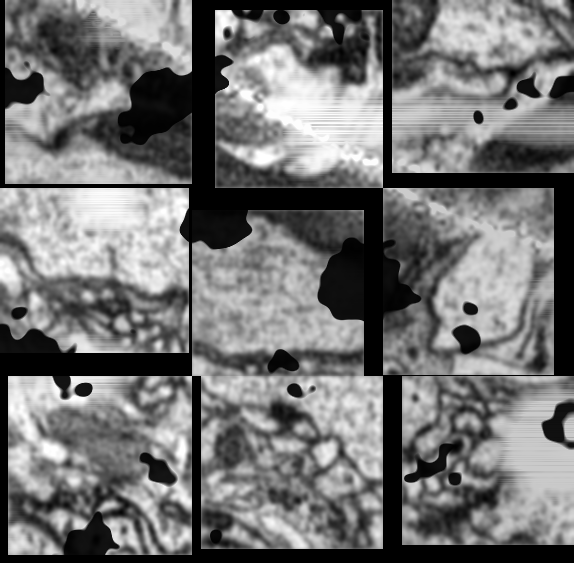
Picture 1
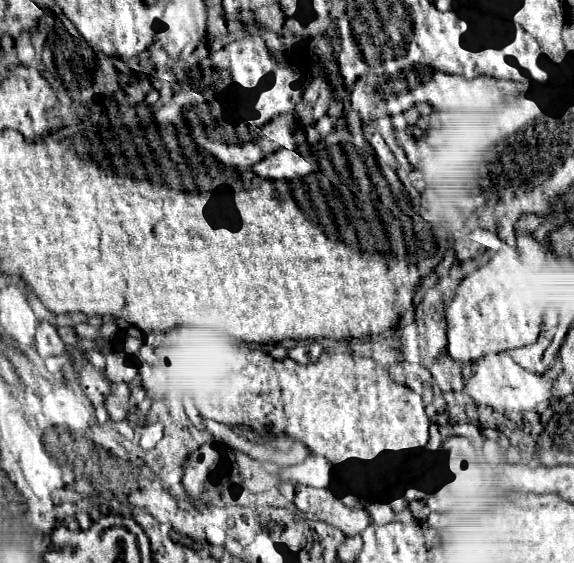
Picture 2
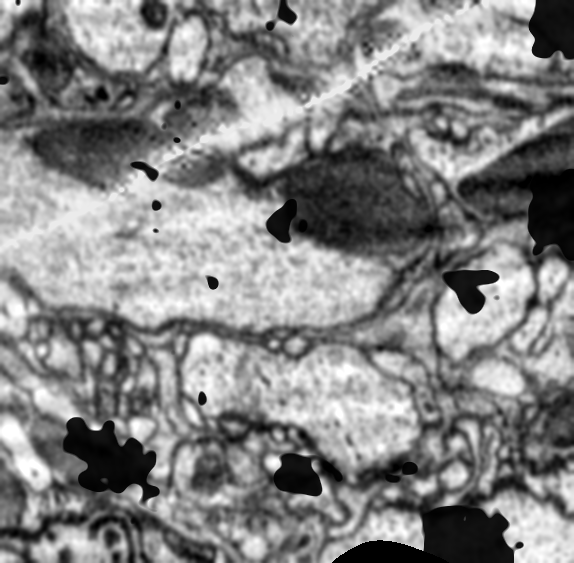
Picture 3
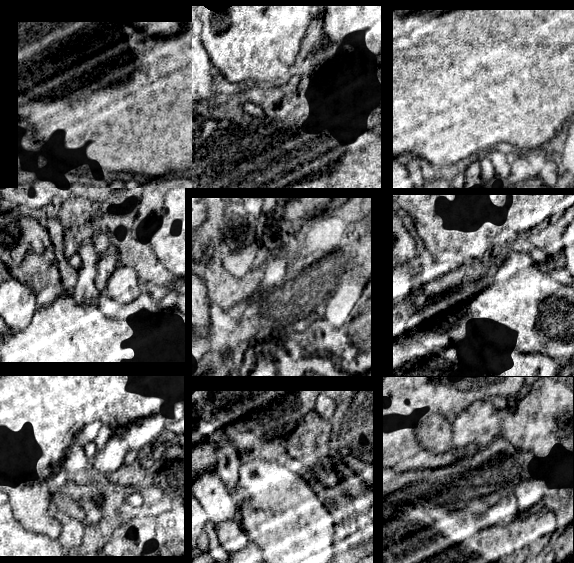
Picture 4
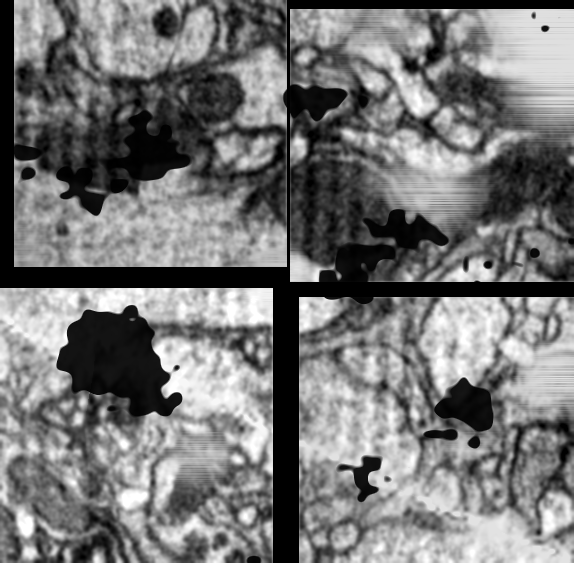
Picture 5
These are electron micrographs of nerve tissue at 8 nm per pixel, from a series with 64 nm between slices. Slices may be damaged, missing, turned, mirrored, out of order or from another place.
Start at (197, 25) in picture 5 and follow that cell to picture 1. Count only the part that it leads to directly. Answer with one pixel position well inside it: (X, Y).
(219, 20)

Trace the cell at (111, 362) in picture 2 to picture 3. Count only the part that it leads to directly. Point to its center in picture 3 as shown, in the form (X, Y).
(110, 367)

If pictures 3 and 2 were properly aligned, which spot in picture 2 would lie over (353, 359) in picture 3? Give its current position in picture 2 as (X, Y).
(360, 371)

